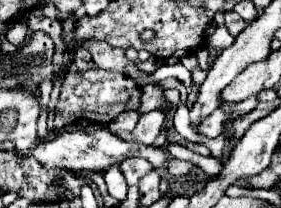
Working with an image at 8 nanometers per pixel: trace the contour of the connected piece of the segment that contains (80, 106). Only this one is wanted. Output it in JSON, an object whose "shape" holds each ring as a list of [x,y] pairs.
{"shape":[[[77,48],[75,58],[61,86],[61,96],[55,108],[55,128],[61,130],[67,124],[73,124],[81,118],[95,124],[109,124],[121,112],[139,110],[139,106],[141,106],[141,88],[133,80],[129,80],[125,74],[113,74],[97,68],[95,62],[91,60],[91,54],[85,48]]]}

